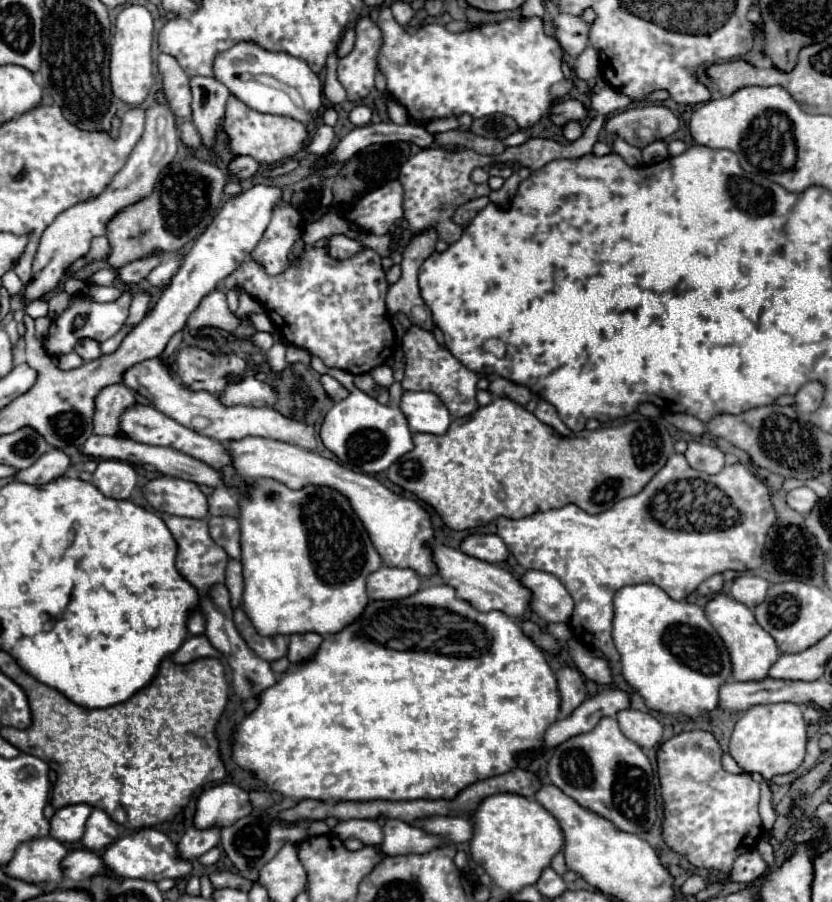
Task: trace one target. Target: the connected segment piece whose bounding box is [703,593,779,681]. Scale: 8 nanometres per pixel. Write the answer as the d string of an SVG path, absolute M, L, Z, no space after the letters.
M717 593L715 597L711 597L703 605L703 611L705 611L705 617L709 619L709 623L717 629L719 637L723 639L723 643L729 651L735 681L765 679L765 673L769 673L769 665L773 665L773 661L777 661L777 657L779 657L779 649L777 649L773 637L769 637L769 633L765 633L765 629L761 629L757 625L753 611L747 605L741 605L739 601L735 601L733 597L729 597L725 593Z

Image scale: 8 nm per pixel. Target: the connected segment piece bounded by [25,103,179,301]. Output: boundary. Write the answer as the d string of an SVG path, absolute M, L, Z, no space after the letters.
M163 103L147 107L143 137L131 151L125 167L113 177L113 181L105 187L105 191L97 195L95 201L83 201L69 207L43 231L33 261L33 277L25 287L25 297L29 301L43 297L45 293L53 291L59 285L59 279L65 275L65 269L71 265L71 261L77 261L89 253L91 239L105 233L105 225L109 223L109 217L117 213L117 209L123 209L125 205L131 205L133 201L139 201L141 197L147 197L153 191L153 185L157 183L161 171L173 161L177 147L179 147L179 133L175 127L175 117L169 111L169 107Z

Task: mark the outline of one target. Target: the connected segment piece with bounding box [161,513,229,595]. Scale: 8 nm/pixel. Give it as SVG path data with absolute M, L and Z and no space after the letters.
M161 515L169 531L173 533L177 545L179 545L179 555L177 555L177 569L179 573L197 587L199 595L205 595L207 589L215 583L225 581L225 565L227 565L227 553L223 547L219 547L211 537L207 529L207 519L187 519L187 517L175 517L175 515Z

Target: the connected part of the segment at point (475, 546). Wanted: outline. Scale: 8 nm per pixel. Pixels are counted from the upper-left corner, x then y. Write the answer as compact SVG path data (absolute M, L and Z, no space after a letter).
M467 535L461 541L461 551L489 563L501 563L507 557L507 547L499 535Z

